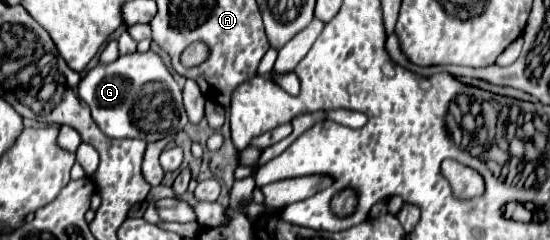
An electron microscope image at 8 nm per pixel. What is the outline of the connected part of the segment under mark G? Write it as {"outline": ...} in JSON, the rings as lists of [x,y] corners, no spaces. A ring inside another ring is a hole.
{"outline":[[[153,50],[131,52],[127,56],[119,56],[111,64],[97,64],[81,80],[79,92],[81,98],[89,104],[93,120],[109,138],[141,138],[145,142],[155,142],[165,136],[177,134],[185,128],[185,124],[189,124],[181,88],[163,64],[161,56]]]}

